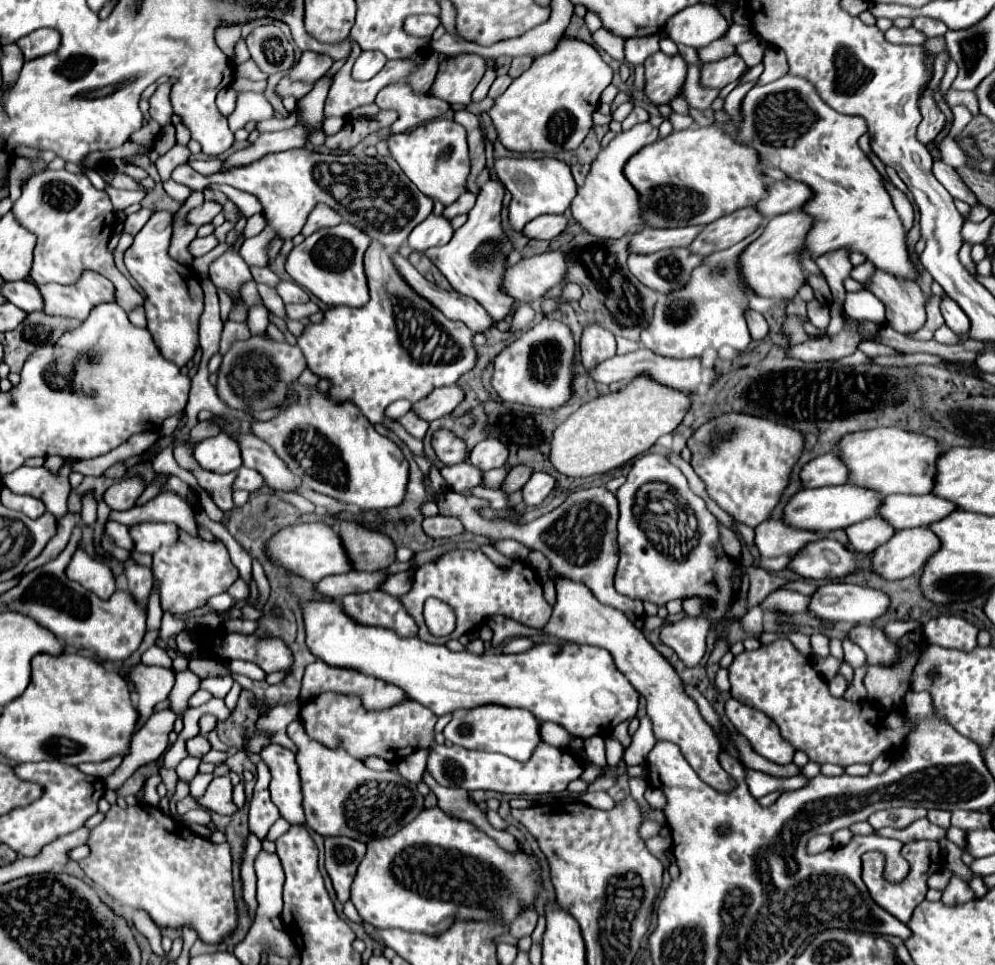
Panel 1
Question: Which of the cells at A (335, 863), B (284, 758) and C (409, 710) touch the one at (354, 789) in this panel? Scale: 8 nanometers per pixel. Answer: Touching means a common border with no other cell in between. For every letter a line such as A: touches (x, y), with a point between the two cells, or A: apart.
A: touches (347, 836)
B: touches (300, 787)
C: touches (325, 744)

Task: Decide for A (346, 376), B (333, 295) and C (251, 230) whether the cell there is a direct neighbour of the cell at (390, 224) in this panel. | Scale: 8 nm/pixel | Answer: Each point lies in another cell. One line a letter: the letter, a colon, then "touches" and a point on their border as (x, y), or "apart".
A: touches (381, 244)
B: touches (359, 229)
C: touches (264, 218)

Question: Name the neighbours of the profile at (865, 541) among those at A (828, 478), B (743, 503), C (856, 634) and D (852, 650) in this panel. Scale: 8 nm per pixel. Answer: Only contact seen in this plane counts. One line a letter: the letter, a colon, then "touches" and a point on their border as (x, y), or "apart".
A: apart
B: apart
C: apart
D: apart

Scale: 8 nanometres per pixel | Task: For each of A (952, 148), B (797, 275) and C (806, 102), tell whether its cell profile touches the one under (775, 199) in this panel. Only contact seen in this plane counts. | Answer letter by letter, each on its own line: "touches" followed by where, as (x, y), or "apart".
A: apart
B: touches (783, 213)
C: touches (804, 184)

